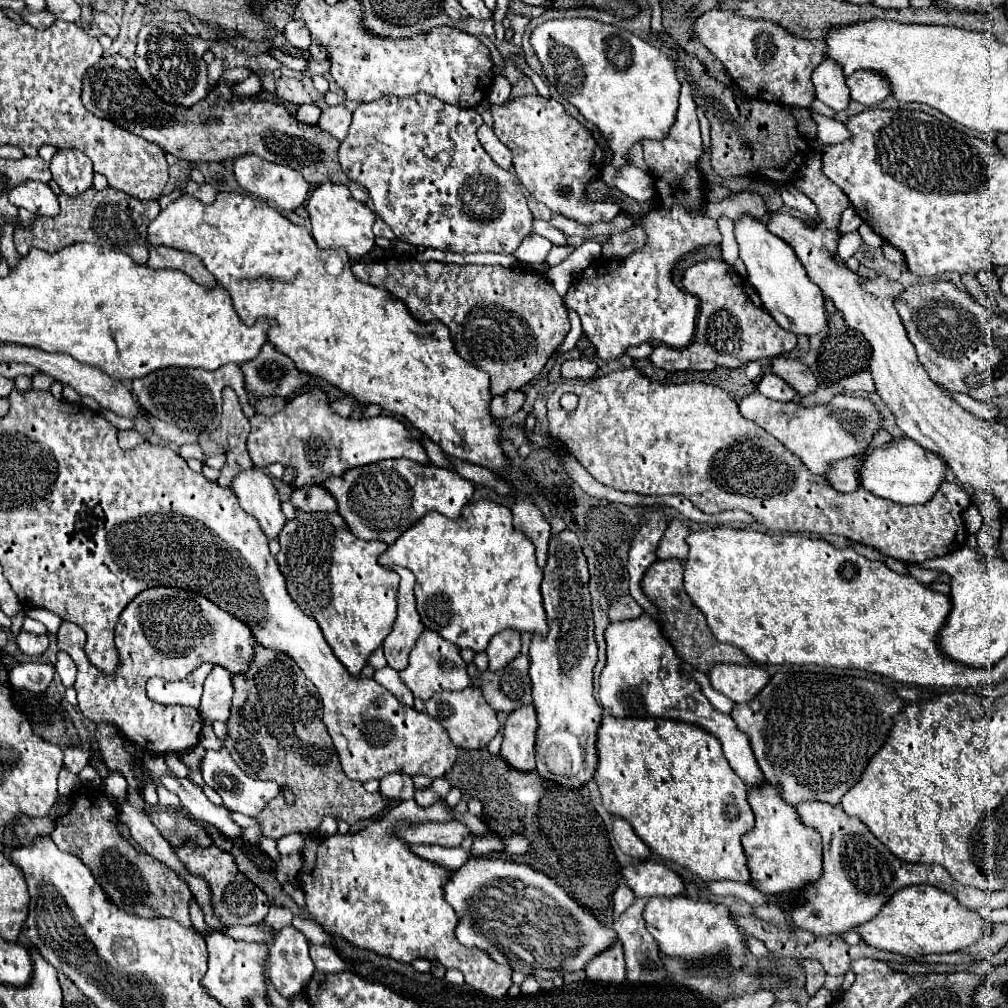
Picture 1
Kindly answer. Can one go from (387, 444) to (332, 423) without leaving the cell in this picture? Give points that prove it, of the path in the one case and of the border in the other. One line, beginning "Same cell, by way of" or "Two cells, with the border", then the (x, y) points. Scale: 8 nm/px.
Same cell, by way of (360, 433)

